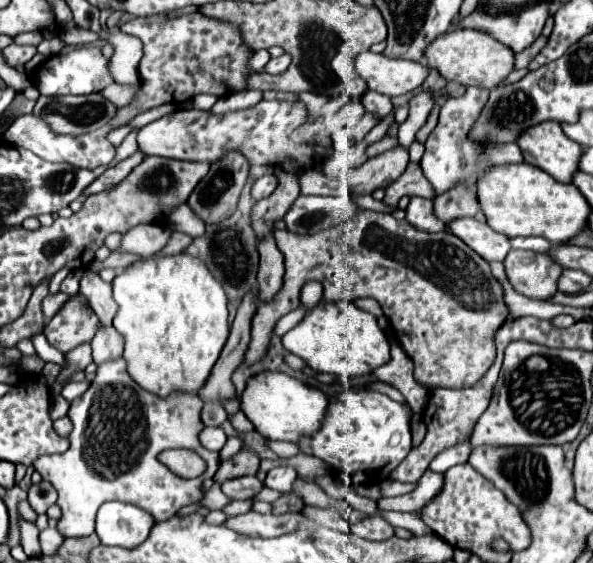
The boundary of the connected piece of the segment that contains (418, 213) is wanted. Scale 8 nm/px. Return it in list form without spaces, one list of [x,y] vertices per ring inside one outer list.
[[[411,197],[407,211],[407,221],[411,227],[415,227],[417,231],[425,231],[425,233],[439,233],[445,229],[445,225],[441,225],[441,221],[433,219],[433,201],[431,199],[423,199],[423,197]]]

